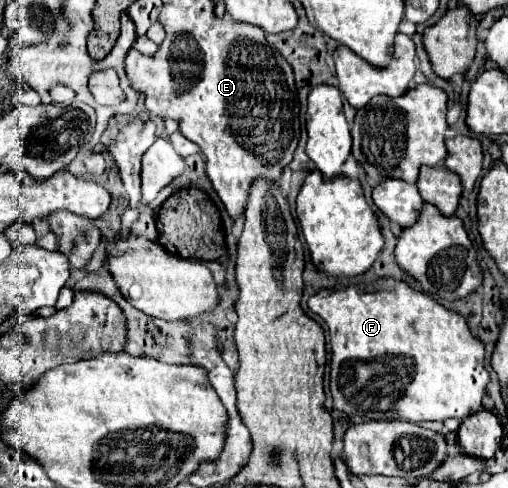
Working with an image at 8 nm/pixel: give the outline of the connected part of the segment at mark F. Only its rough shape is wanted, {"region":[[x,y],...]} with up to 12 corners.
{"region":[[402,280],[320,290],[334,408],[464,420],[490,382],[462,314]]}

